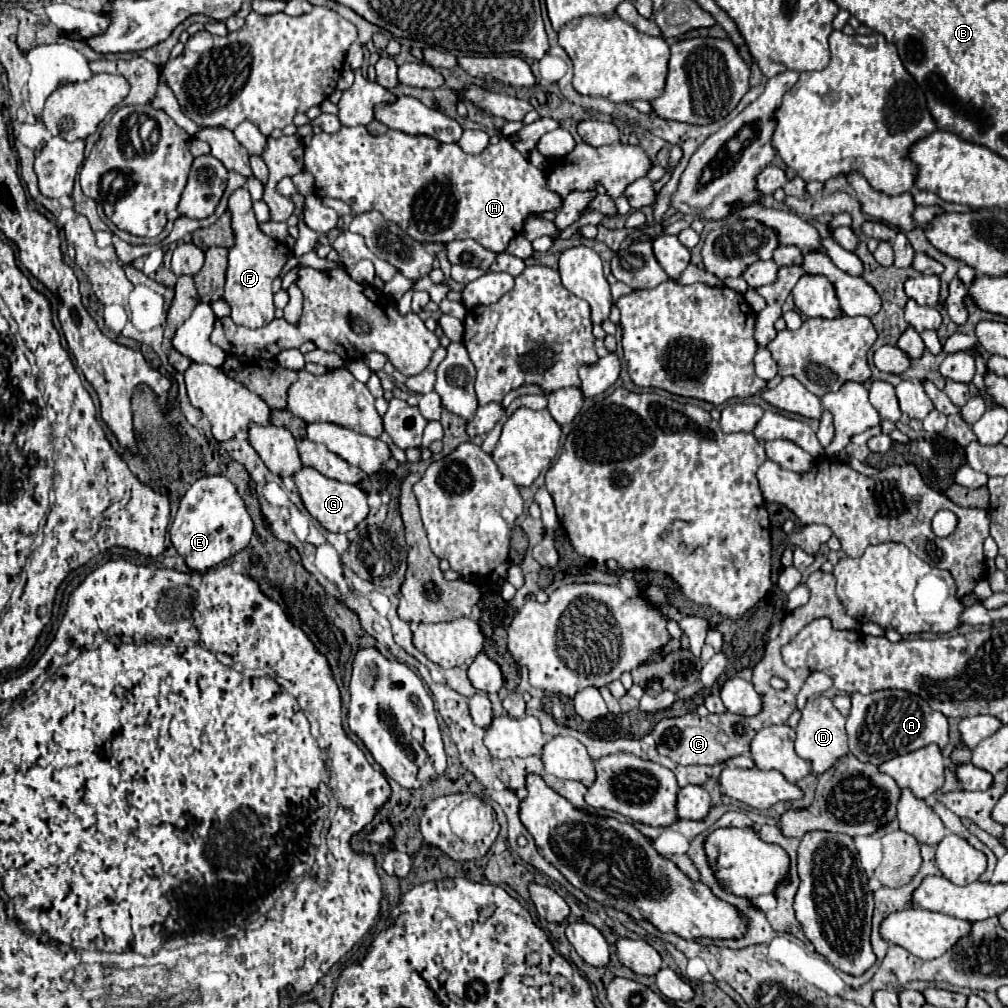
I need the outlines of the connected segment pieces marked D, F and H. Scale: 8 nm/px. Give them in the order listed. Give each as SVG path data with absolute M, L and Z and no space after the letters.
M820 695L820 697L808 699L802 711L802 719L796 727L796 753L812 763L814 773L820 775L828 771L842 755L848 753L848 739L846 739L844 723L846 723L846 717L832 705L828 697Z
M246 187L236 189L230 195L228 211L232 213L232 229L236 237L236 245L230 249L228 257L228 273L226 273L226 293L224 299L232 307L232 321L236 325L258 329L268 325L274 319L274 303L272 303L272 281L280 275L290 249L286 243L280 243L268 235L264 235L254 217L252 199Z
M364 125L342 127L338 133L318 133L306 145L304 167L316 179L318 197L334 197L350 205L352 213L380 211L384 219L396 223L412 239L420 243L450 243L454 239L474 239L494 253L506 251L510 239L522 233L524 221L532 215L558 211L562 207L560 195L548 189L544 171L534 167L508 139L488 145L480 155L464 153L458 143L444 145L426 135L406 135L400 131L386 131L384 135L370 135Z

